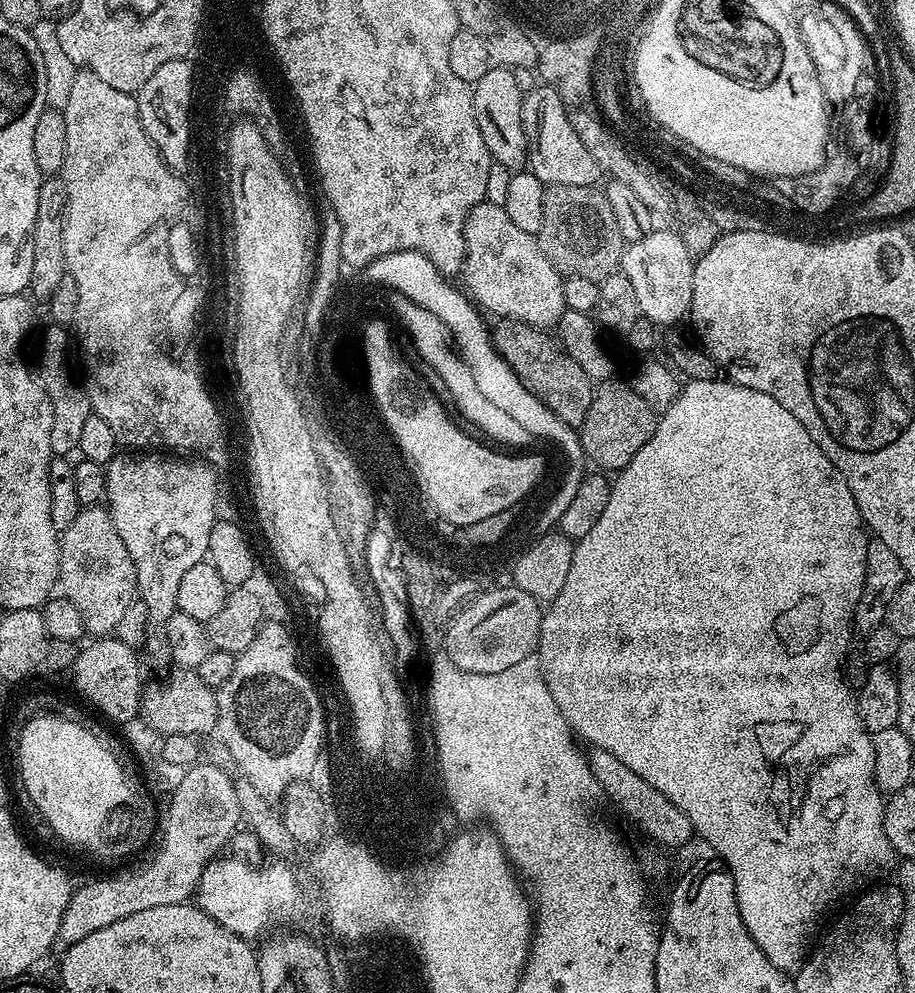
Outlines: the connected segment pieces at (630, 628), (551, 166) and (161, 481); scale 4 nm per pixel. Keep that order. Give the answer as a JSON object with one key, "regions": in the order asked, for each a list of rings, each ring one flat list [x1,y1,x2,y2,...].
{"regions":[[[727,378,716,379,688,380,681,387,676,401,657,419,656,432,650,438,650,442,646,442,646,446,642,446,642,450,638,450,638,454,634,454,634,458,630,458,626,467,619,469,617,476,620,477,612,480,612,493,610,502,606,502,606,510,602,510,598,522,594,522,594,526,590,526,588,533,575,541,570,562,570,574,566,574,566,583,562,586,562,590,558,590,556,597,551,600,543,613,540,622,538,655,540,667,543,668,548,681,550,694,573,731,582,740,583,738,590,740,595,749,601,748,614,754,614,758,618,758,618,762,622,762,622,766,630,766,630,770,634,770,634,774,638,774,638,778,646,778,646,782,650,782,650,786,654,786,654,790,662,790,662,794,666,794,666,798,670,798,670,802,674,802,678,806,678,810,682,810,682,814,686,814,686,818,690,818,693,833,697,837,701,836,725,860,721,861,734,878,734,890,738,898,738,910,742,914,742,922,746,922,746,930,750,930,750,934,754,938,754,942,758,942,762,954,766,954,766,958,770,962,774,962,774,966,778,966,778,970,795,974,800,971,800,965,804,963,813,947,812,935,816,932,816,923,819,922,820,915,835,900,842,899,847,892,855,893,857,891,855,888,859,884,868,886,879,881,876,879,891,866,892,860,894,861,890,838,886,838,884,829,885,797,876,782,873,733,864,727,853,689,851,692,847,682,840,677,840,667,844,664,844,655,847,654,848,643,852,640,852,615,855,614,856,607,860,604,860,595,864,596,866,592,866,556,870,536,866,531,863,518,860,517,858,506,854,502,854,494,850,494,850,486,846,486,846,478,842,478,842,474,836,469,834,462,830,462,830,458,826,458,826,454,822,454,818,442,814,442,814,438,810,438,806,426,802,426,802,422,798,422,798,418,794,418,794,414,790,414,790,410,786,410,786,406,782,406,782,402,774,402,774,398,770,398,770,394,762,394,762,390,750,390,741,384,733,384]],[[537,86,524,97,525,117,531,118,527,125,528,147,530,149,530,171,546,186,561,184,562,186,593,187,596,179,602,176,602,169,590,158,590,150,582,146,582,138,574,134,574,126,570,119,569,109,554,89]],[[130,452,119,453,106,466,105,472,107,474,107,497,106,504,109,509,109,515,115,524,115,529,118,530,119,537,122,538,123,545,130,553,131,561,134,562,137,582,137,595,145,606,147,606,147,628,142,650,144,653,147,665,149,664,156,670,161,672,169,671,173,667,173,647,170,646,169,628,167,626,170,618,178,610,176,607,178,596,178,585,182,582,182,577,186,574,190,567,201,563,206,557,209,548,210,530,213,529,214,524,218,519,216,513,216,498,217,490,220,487,218,482,218,475,213,468,202,460,194,458,186,458,190,460,178,460,176,458,166,458,164,454,133,454]]]}

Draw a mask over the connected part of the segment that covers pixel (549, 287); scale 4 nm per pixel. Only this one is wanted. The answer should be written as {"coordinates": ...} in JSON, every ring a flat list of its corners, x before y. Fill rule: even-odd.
{"coordinates":[[487,202,474,206,464,223,464,241,466,254,462,269,465,284,463,287,485,313,493,312,493,317,521,320,542,329,547,329,548,324,555,325,564,315,564,280,548,261,546,254,542,254,539,239,526,234,526,230,518,230,518,226,510,222,510,214,506,214,503,207,499,208]]}

